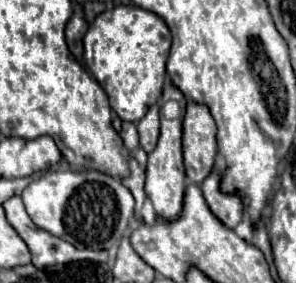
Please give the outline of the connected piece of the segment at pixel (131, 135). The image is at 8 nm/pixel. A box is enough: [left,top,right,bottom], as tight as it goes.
[121,123,139,151]

